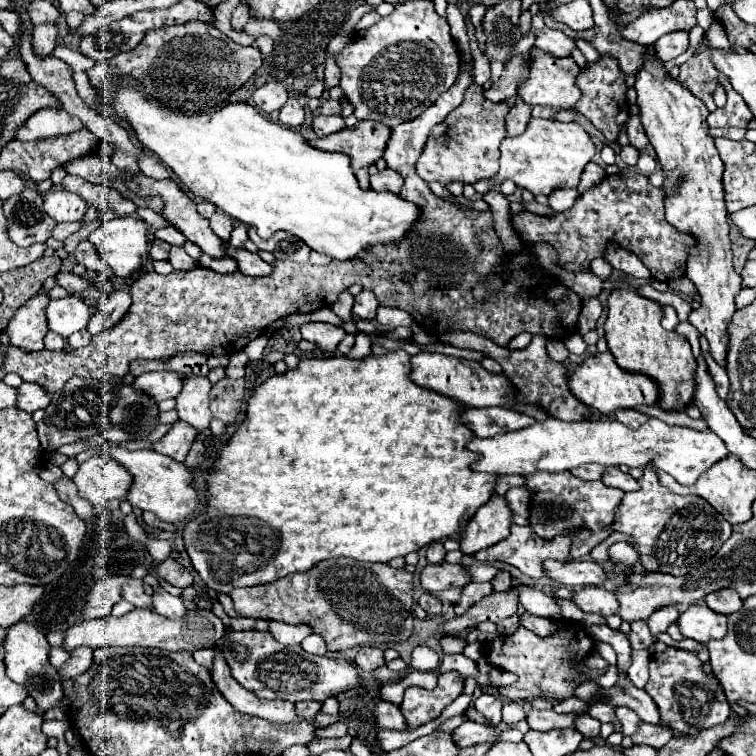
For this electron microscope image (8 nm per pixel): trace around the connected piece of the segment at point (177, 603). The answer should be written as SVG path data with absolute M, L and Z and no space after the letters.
M156 587L156 589L154 589L152 599L154 599L152 609L156 609L158 615L164 615L164 617L168 617L168 619L180 619L180 617L186 613L186 607L184 607L182 599L170 595L170 593L164 591L162 587Z

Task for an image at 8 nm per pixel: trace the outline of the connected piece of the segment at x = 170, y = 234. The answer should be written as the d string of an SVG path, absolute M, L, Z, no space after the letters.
M168 225L168 227L164 227L164 229L156 229L154 235L156 235L158 239L170 243L170 245L180 245L180 247L182 247L184 241L186 241L186 237L180 235L180 231L176 231L176 227L172 227L172 225Z

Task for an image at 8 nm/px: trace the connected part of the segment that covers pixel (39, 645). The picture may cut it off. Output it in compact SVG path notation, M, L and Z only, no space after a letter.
M24 619L14 623L12 627L6 629L6 637L2 641L2 647L6 651L4 655L4 665L6 665L6 675L14 681L14 683L24 683L26 691L30 697L34 697L36 705L46 711L50 707L56 707L58 701L64 697L62 685L58 683L58 671L50 665L48 661L48 653L50 653L50 645L44 637L44 633L40 633L34 625L26 623Z

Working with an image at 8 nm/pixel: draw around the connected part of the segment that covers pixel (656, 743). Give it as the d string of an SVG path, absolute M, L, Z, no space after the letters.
M640 721L638 731L632 735L632 741L634 741L634 745L650 745L658 751L672 737L674 737L674 731L668 731L668 727L664 727L664 725L650 725L650 723Z

